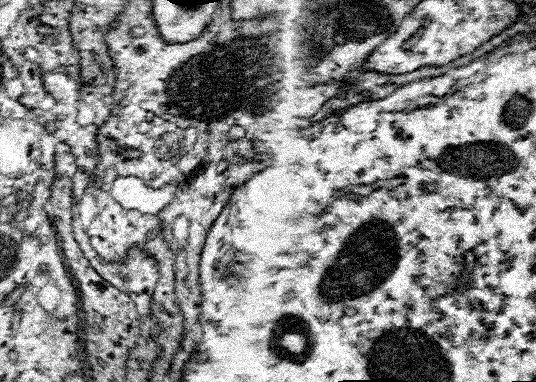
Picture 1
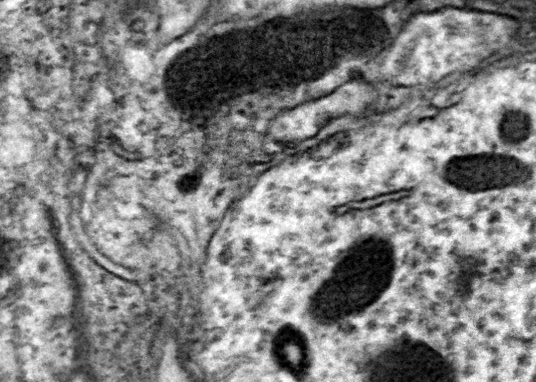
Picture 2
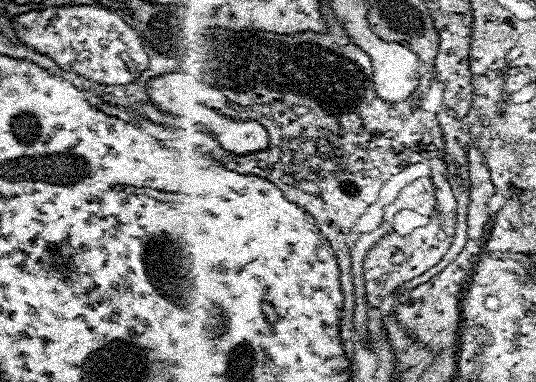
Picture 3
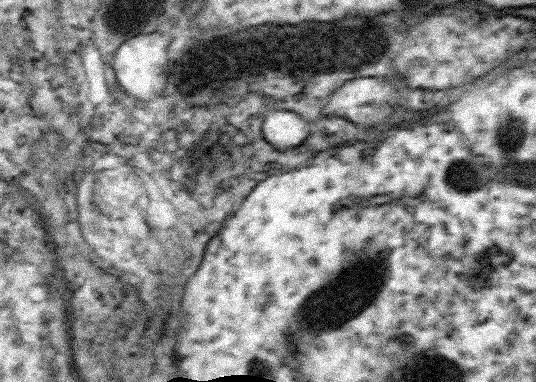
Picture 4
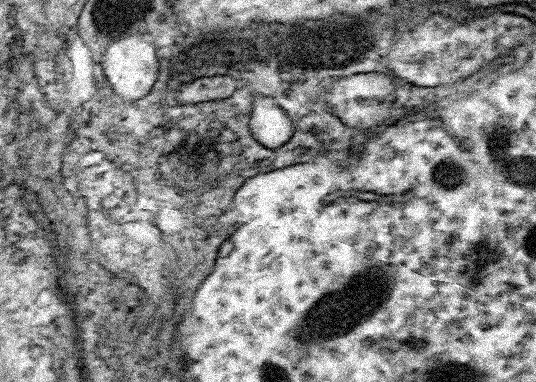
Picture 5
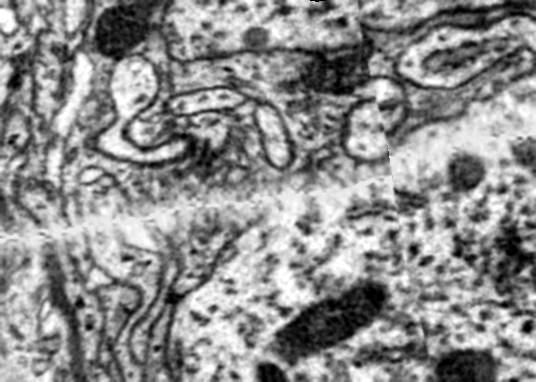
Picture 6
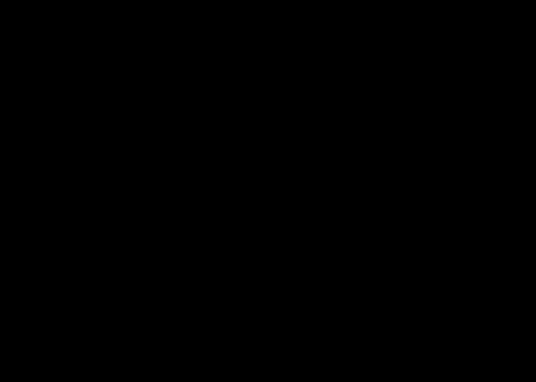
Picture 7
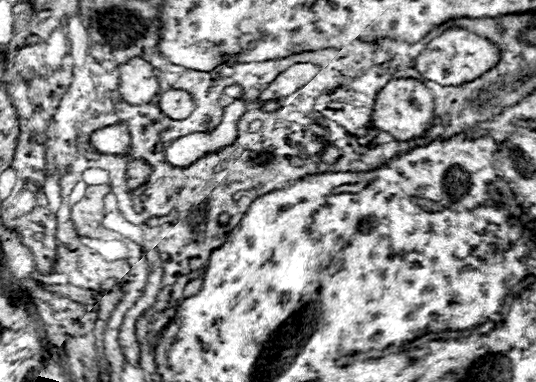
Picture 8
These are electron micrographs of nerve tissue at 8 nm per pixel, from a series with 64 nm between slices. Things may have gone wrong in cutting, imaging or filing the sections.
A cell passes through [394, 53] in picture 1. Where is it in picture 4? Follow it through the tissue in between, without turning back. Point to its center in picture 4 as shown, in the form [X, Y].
[444, 51]

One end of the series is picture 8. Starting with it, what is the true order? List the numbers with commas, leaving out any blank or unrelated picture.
8, 6, 5, 4, 3, 2, 1

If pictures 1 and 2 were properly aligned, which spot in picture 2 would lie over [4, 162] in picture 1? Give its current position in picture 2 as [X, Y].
[8, 157]

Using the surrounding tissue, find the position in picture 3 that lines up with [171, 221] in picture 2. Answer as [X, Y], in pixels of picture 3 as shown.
[369, 226]

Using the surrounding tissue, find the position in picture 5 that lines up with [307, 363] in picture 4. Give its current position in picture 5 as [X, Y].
[319, 366]

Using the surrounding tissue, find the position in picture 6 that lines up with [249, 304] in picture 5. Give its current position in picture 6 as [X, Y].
[245, 303]

